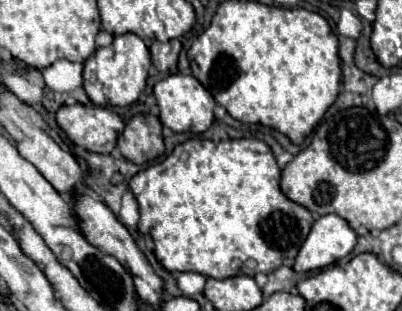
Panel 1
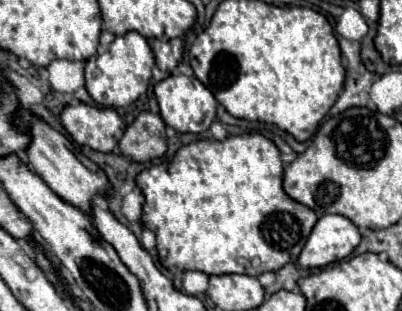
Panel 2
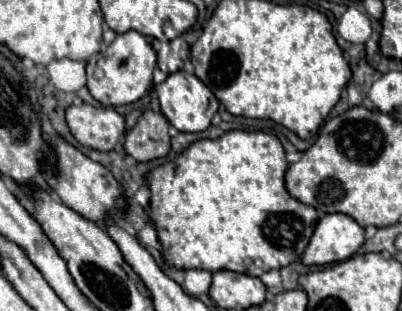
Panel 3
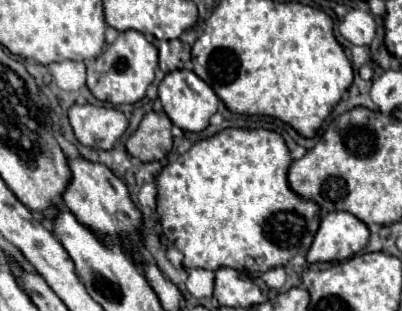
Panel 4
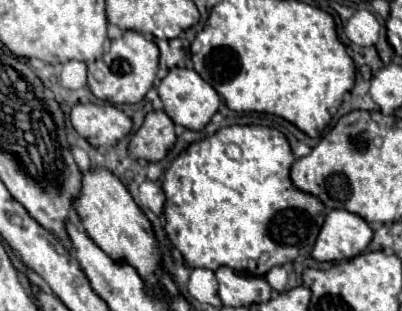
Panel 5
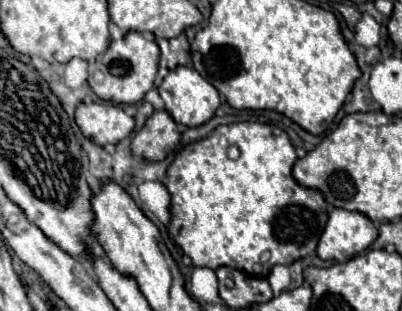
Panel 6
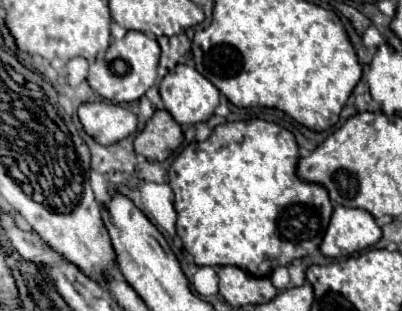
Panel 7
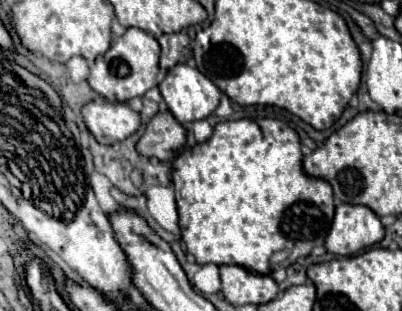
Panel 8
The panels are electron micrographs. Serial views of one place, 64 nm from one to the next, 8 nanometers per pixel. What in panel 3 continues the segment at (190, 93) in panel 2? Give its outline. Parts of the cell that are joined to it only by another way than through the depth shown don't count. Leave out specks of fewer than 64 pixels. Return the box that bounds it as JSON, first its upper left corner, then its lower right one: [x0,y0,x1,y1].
[156,72,218,132]

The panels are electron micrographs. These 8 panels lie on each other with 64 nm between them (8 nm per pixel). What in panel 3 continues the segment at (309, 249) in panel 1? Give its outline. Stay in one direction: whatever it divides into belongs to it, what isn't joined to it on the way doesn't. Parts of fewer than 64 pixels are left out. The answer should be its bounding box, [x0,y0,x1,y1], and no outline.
[302,214,364,266]

